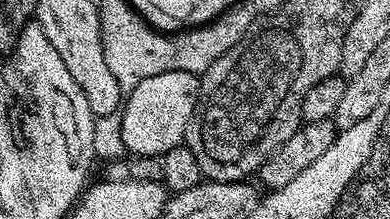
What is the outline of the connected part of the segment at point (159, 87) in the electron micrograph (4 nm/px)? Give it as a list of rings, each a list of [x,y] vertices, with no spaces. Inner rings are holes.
[[[159,72],[159,76],[147,76],[147,80],[135,84],[133,91],[124,99],[119,114],[119,141],[130,155],[139,157],[158,157],[182,145],[200,93],[198,75],[191,72]]]

